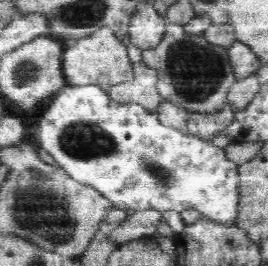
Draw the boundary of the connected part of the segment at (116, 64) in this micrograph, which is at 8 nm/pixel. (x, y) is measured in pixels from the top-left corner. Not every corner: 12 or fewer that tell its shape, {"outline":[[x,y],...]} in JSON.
{"outline":[[111,27],[68,42],[69,85],[107,90],[131,80],[127,46]]}

